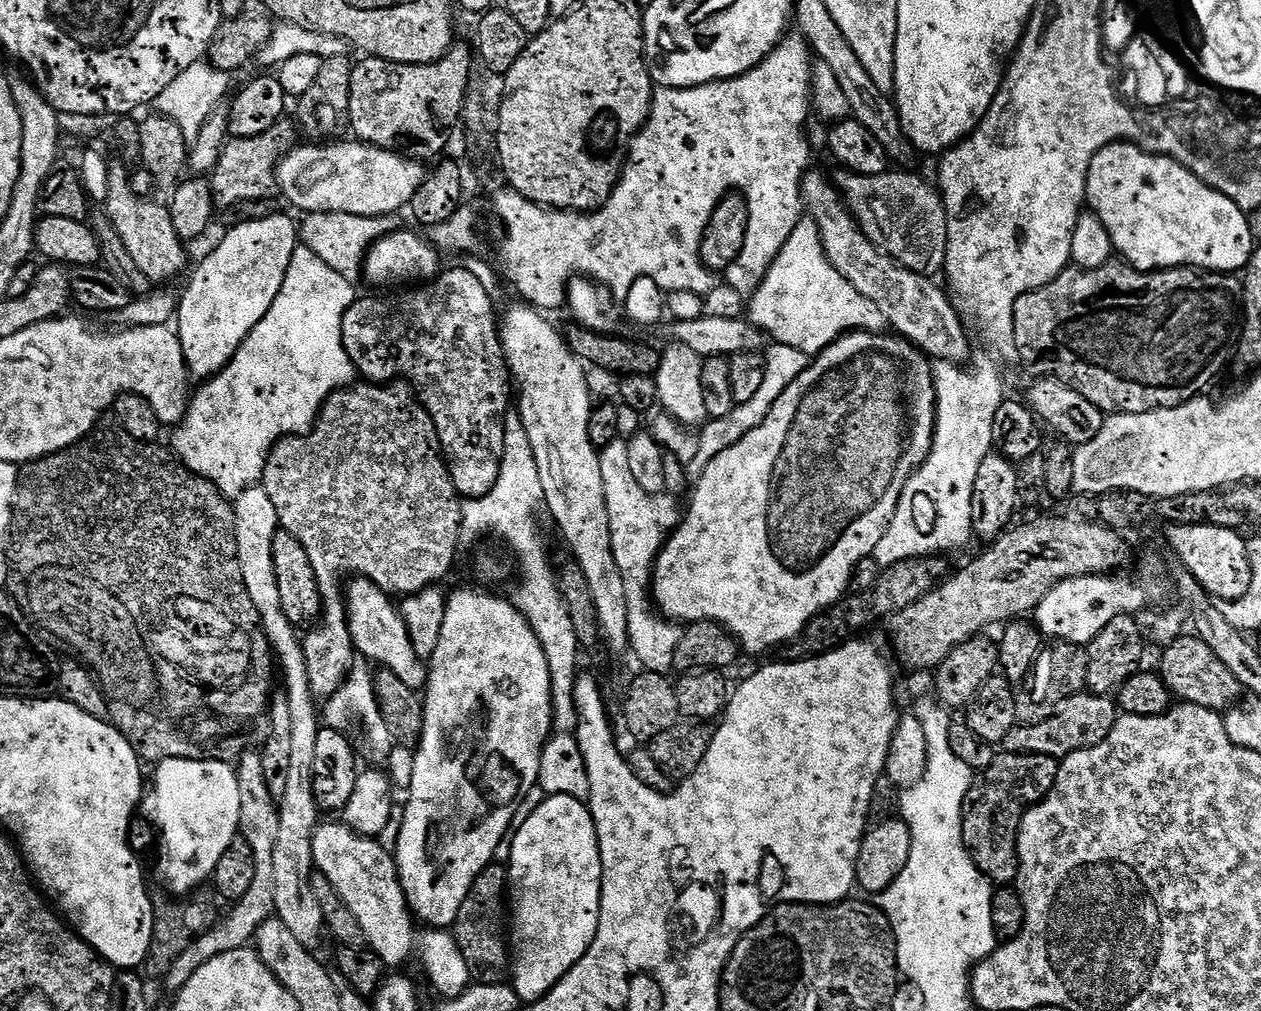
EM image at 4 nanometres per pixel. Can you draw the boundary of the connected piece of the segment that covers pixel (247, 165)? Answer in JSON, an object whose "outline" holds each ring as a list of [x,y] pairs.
{"outline":[[[281,118],[274,126],[270,126],[270,130],[266,130],[257,136],[250,138],[232,138],[225,143],[222,154],[218,158],[215,168],[210,173],[210,183],[212,186],[212,193],[216,199],[217,205],[221,209],[228,208],[231,204],[244,204],[247,200],[264,200],[272,191],[276,192],[277,185],[277,168],[280,161],[288,155],[292,149],[297,147],[298,140],[296,140],[297,125],[288,118]]]}

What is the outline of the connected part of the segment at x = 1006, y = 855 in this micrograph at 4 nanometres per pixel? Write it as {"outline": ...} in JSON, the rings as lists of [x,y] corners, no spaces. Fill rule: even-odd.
{"outline":[[[1004,752],[973,779],[964,803],[964,845],[978,871],[996,886],[1012,886],[1020,874],[1016,839],[1028,809],[1039,804],[1054,786],[1060,769],[1057,757]]]}

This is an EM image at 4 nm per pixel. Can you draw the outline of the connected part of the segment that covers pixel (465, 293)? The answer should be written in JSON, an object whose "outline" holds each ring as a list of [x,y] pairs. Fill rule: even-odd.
{"outline":[[[455,266],[449,272],[448,269],[441,271],[440,275],[434,280],[397,292],[400,292],[397,296],[384,296],[388,294],[376,294],[380,296],[361,295],[348,307],[344,315],[344,321],[342,322],[342,342],[344,343],[346,354],[350,354],[357,373],[365,381],[373,384],[386,384],[399,378],[401,381],[412,385],[420,403],[431,414],[434,426],[438,430],[440,445],[444,448],[444,454],[448,461],[448,473],[452,475],[452,481],[454,482],[456,491],[460,493],[461,497],[470,500],[481,500],[486,494],[490,494],[490,490],[498,478],[500,463],[503,458],[504,421],[510,412],[510,409],[508,409],[510,373],[508,370],[508,362],[504,358],[504,345],[500,343],[498,312],[496,316],[496,308],[492,305],[495,304],[494,298],[486,292],[485,287],[481,285],[477,278],[474,278],[472,274],[468,273],[461,266]]]}

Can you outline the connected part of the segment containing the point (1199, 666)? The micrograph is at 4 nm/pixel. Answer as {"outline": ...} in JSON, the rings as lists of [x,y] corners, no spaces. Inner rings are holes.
{"outline":[[[1181,634],[1171,640],[1160,656],[1158,671],[1177,701],[1224,714],[1241,699],[1242,689],[1230,669],[1195,634]]]}

